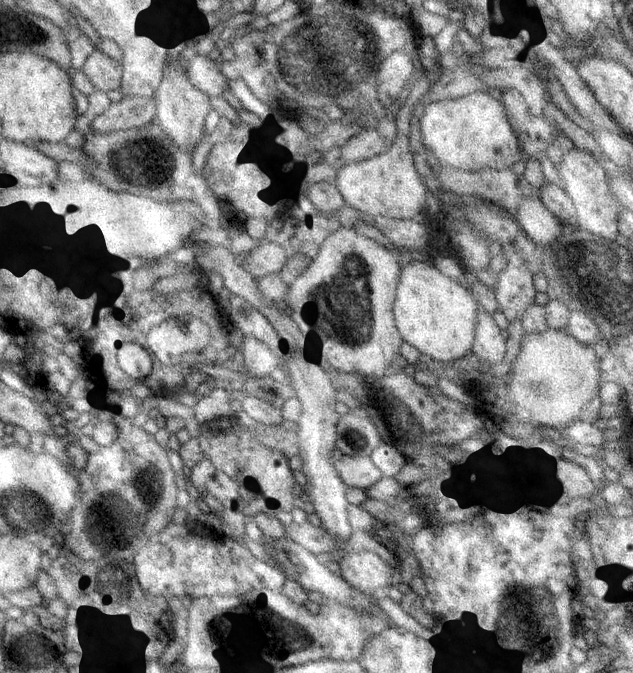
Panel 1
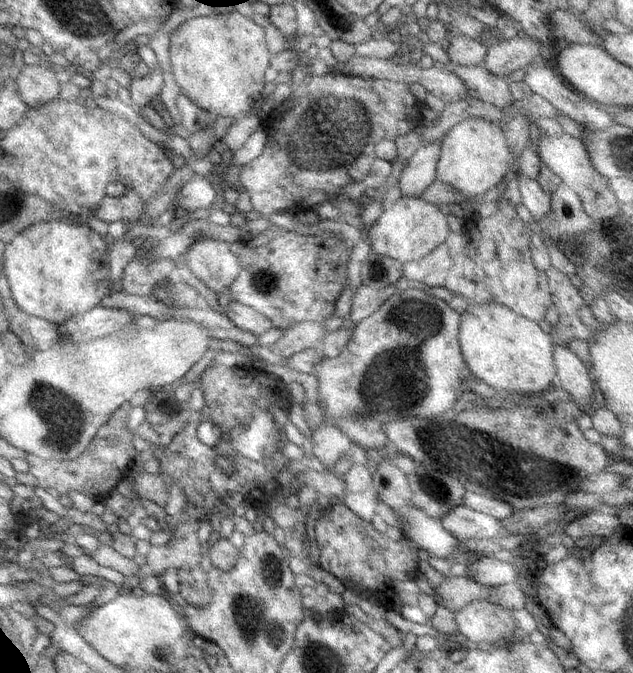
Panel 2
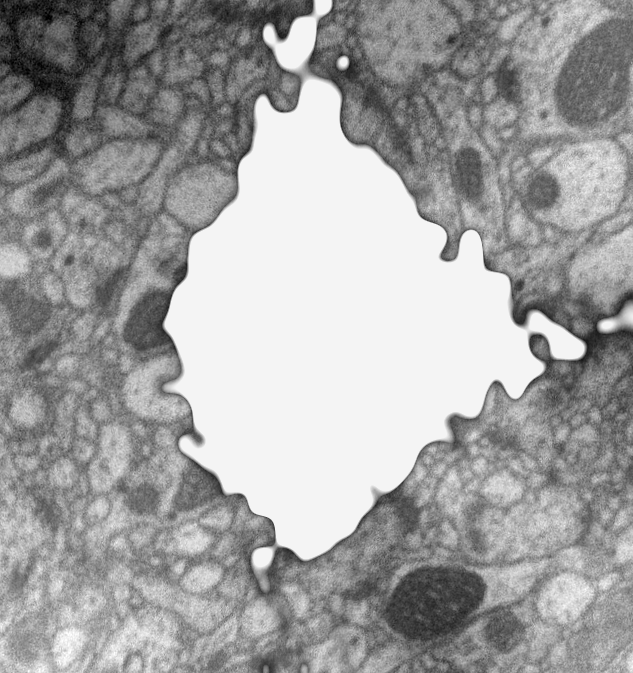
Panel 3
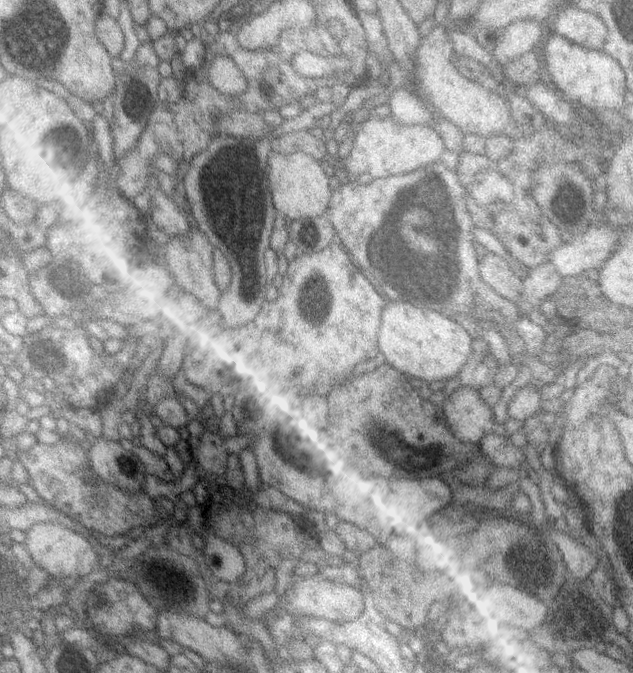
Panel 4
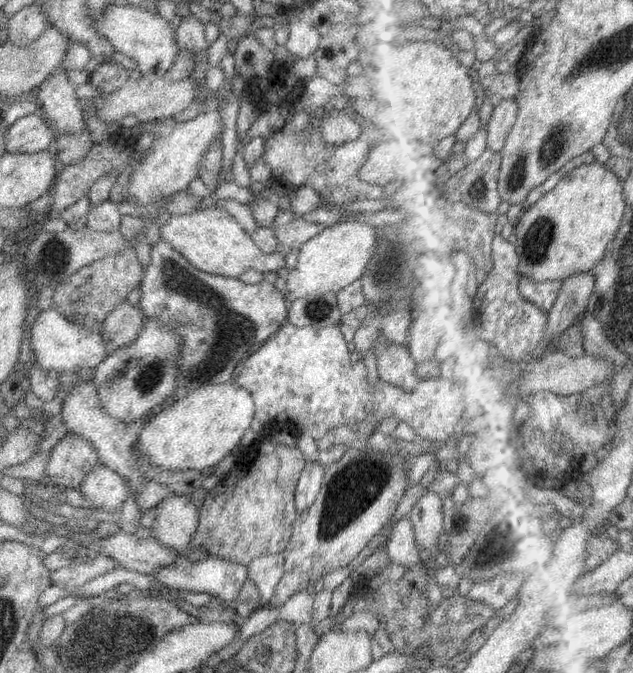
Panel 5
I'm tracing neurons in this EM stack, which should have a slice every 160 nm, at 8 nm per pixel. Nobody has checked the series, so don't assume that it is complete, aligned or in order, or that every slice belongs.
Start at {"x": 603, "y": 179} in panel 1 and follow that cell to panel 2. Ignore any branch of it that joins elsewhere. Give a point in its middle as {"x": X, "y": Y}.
{"x": 568, "y": 158}

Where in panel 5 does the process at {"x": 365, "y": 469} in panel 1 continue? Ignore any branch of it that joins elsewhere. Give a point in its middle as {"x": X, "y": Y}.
{"x": 221, "y": 579}

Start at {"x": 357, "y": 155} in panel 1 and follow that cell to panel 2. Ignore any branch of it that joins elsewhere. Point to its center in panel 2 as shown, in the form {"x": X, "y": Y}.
{"x": 419, "y": 174}

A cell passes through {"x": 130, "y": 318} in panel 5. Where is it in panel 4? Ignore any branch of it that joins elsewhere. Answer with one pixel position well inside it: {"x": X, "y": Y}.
{"x": 497, "y": 276}

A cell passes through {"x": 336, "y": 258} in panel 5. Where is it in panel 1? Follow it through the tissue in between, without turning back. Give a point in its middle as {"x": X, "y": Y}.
{"x": 388, "y": 185}

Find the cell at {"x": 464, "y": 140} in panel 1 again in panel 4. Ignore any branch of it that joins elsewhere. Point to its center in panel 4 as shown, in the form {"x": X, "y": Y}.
{"x": 385, "y": 150}

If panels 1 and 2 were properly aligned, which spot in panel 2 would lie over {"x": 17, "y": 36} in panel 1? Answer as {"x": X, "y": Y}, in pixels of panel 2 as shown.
{"x": 30, "y": 203}

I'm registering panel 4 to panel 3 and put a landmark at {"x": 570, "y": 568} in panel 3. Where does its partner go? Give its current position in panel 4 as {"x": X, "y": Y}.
{"x": 41, "y": 525}

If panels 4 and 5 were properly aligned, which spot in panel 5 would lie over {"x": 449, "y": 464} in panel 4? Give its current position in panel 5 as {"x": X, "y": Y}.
{"x": 184, "y": 554}

